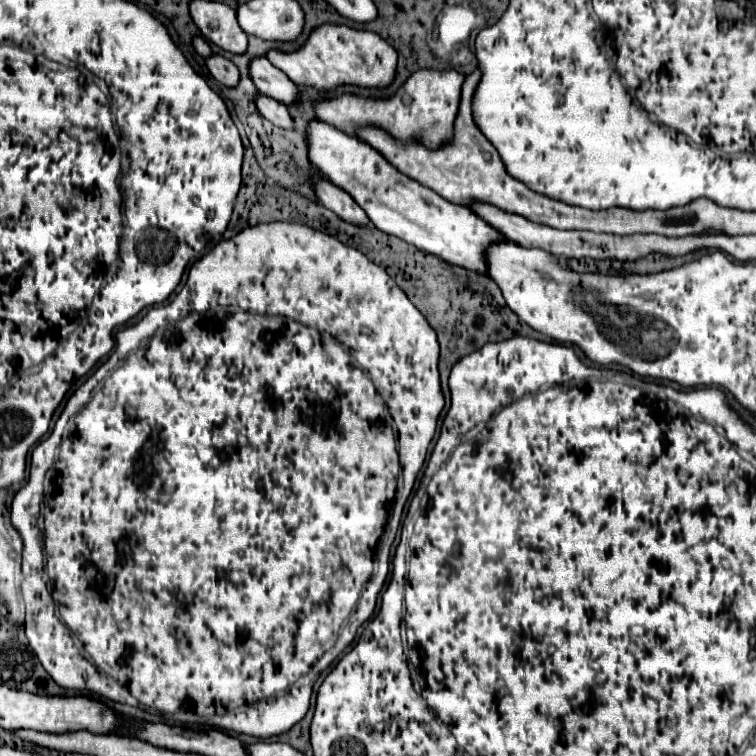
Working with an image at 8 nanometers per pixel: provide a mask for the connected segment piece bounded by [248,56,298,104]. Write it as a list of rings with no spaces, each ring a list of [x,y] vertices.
[[[264,56],[252,58],[248,70],[250,70],[252,82],[256,84],[256,88],[262,94],[266,94],[282,104],[294,104],[298,88],[294,86],[294,82],[288,76],[284,76],[284,72],[274,68]]]

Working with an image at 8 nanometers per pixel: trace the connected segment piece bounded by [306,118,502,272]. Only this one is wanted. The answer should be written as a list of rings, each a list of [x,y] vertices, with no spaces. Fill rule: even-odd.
[[[308,120],[306,124],[306,144],[310,162],[336,186],[346,190],[358,206],[366,212],[370,222],[386,234],[398,236],[400,240],[434,254],[450,264],[464,266],[468,270],[486,272],[484,252],[502,234],[490,224],[472,214],[466,206],[452,204],[430,188],[420,186],[420,182],[404,176],[398,168],[392,168],[384,156],[372,148],[368,142],[350,136],[324,120]]]

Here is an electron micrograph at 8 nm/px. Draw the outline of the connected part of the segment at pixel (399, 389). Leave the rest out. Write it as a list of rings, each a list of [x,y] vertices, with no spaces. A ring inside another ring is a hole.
[[[270,222],[270,224],[258,224],[244,228],[236,236],[228,240],[220,240],[208,254],[204,254],[198,262],[192,264],[188,272],[188,280],[184,288],[176,294],[170,304],[152,308],[146,312],[142,320],[136,324],[118,330],[116,332],[116,348],[114,352],[108,354],[108,358],[98,366],[98,370],[68,398],[60,418],[56,420],[54,430],[50,436],[40,442],[34,452],[32,452],[32,464],[30,464],[30,476],[26,486],[22,486],[12,502],[12,526],[20,532],[24,548],[22,548],[22,592],[24,592],[24,602],[26,602],[26,638],[30,642],[30,648],[36,652],[38,660],[42,662],[44,670],[52,676],[52,680],[68,690],[78,690],[78,692],[88,692],[112,702],[120,704],[130,704],[130,706],[150,706],[158,710],[160,714],[172,718],[174,722],[180,724],[198,724],[198,726],[210,726],[218,730],[228,730],[228,732],[240,732],[240,734],[250,734],[256,738],[270,738],[278,736],[282,732],[288,732],[294,724],[298,724],[304,714],[308,712],[310,706],[310,696],[312,696],[312,686],[318,680],[320,672],[330,666],[336,656],[354,640],[356,630],[362,622],[366,622],[374,608],[376,608],[376,598],[378,592],[384,586],[386,574],[388,574],[388,562],[390,562],[390,548],[396,536],[396,530],[400,526],[400,516],[404,510],[404,504],[412,492],[414,480],[424,464],[428,446],[436,434],[436,424],[438,416],[444,408],[444,396],[440,388],[439,378],[439,357],[440,347],[436,342],[436,332],[428,326],[424,316],[416,310],[416,306],[408,300],[408,296],[396,286],[396,282],[374,262],[370,262],[362,252],[356,248],[350,248],[342,244],[340,240],[318,232],[310,226],[304,224],[294,224],[294,222]],[[390,418],[394,420],[398,428],[398,444],[396,436],[390,424]],[[44,500],[44,532],[38,526],[38,516],[40,516],[40,506]]]

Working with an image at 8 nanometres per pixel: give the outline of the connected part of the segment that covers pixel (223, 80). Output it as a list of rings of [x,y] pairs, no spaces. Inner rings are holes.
[[[212,54],[206,58],[206,66],[210,70],[210,74],[224,86],[236,86],[238,84],[238,68],[224,56],[220,54]]]

